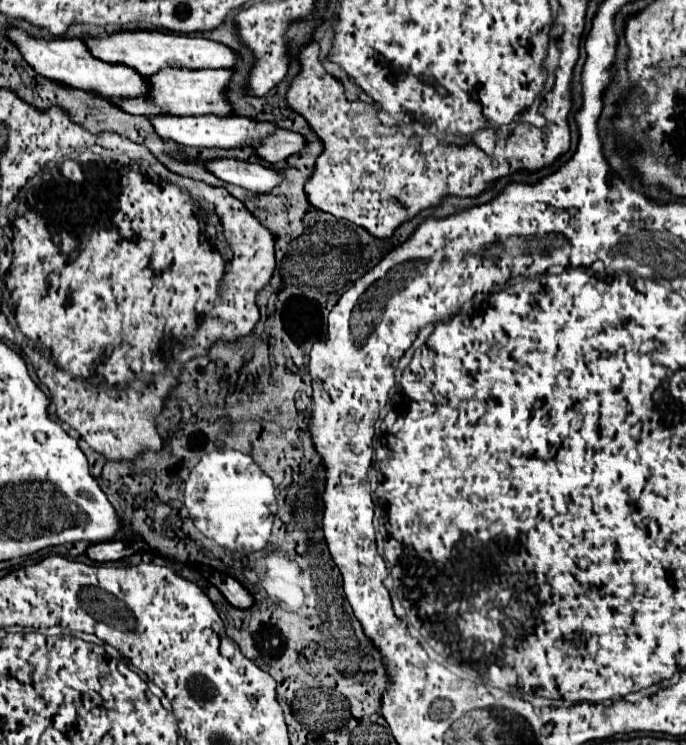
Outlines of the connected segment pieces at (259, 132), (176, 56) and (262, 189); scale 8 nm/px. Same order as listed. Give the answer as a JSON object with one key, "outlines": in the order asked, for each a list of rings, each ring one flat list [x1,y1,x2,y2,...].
{"outlines":[[[213,114,205,116,153,116,151,118,157,134,161,138,171,138,183,146,191,148,235,148,247,144,251,140,269,138,279,126,275,122,261,122,257,118,247,116,229,116,229,118,213,118]],[[133,30,133,32,113,32,109,36,101,38,83,38,89,50,95,54,95,58,101,58,103,62,121,62,131,68,135,68,139,74,151,76,157,74,163,68,233,68,239,60,239,52,231,50,229,46,209,40,209,38,193,38,193,36,181,36,181,34,163,34,155,30]],[[215,158,207,162,207,170,211,170,217,178,237,184,253,194,269,194,277,186,281,186,281,170,263,166,263,164,253,164,253,162,243,162,235,158]]]}

